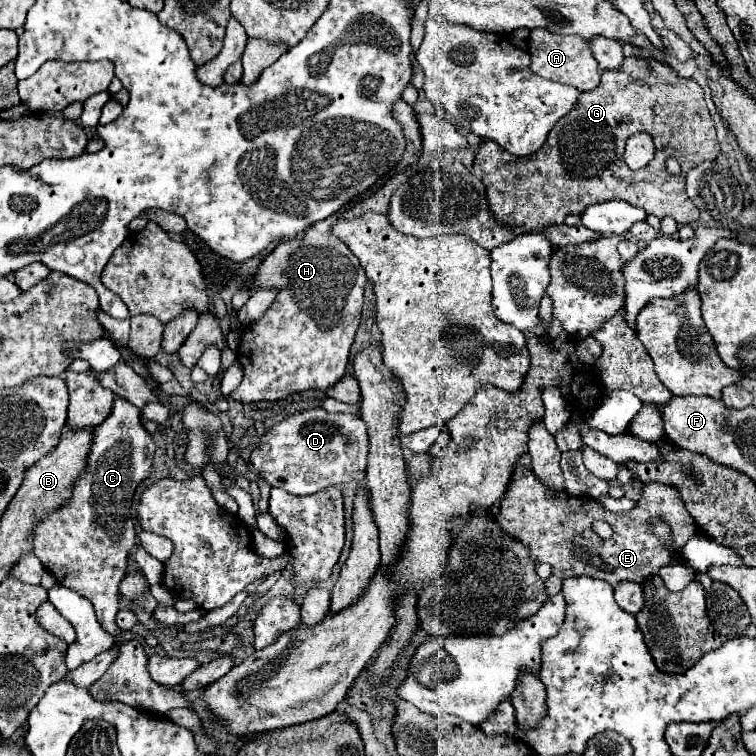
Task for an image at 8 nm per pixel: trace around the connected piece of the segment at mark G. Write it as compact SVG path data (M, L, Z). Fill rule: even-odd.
M625 57L623 65L615 71L605 71L597 89L581 93L573 109L561 117L549 131L547 141L539 151L527 157L515 157L499 147L491 139L483 139L473 163L473 175L481 179L487 187L489 207L495 219L503 225L513 225L517 233L525 233L545 225L557 225L567 215L581 215L587 205L601 201L627 201L633 207L641 207L651 215L673 217L679 225L689 225L699 219L699 209L685 193L685 175L703 161L715 161L719 157L719 141L715 137L715 123L703 99L703 89L689 79L681 79L667 63L657 59L637 59ZM647 131L655 139L655 159L639 169L631 171L623 161L623 149L627 139L637 133ZM675 157L681 163L681 175L669 175L665 171L665 159Z

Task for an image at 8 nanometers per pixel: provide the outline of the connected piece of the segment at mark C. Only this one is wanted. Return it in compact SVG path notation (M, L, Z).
M115 397L109 419L105 419L101 427L93 429L93 445L87 457L87 469L71 483L73 497L53 513L43 515L41 523L33 529L33 553L41 559L43 567L57 579L57 585L63 585L89 599L95 607L101 627L105 627L113 637L121 633L115 623L115 615L119 611L119 585L127 573L129 551L135 545L135 525L131 519L133 493L151 475L153 453L155 443L141 425L139 409L123 397Z

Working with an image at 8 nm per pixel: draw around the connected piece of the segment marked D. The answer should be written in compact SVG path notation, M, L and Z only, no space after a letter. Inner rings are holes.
M321 407L291 415L269 429L259 447L251 453L251 463L261 471L271 487L297 495L311 495L331 485L341 485L365 473L367 465L367 427L359 415L327 413Z

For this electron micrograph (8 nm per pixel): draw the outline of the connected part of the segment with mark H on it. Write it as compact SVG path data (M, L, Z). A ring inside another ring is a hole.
M331 215L323 221L313 223L305 229L303 237L281 241L257 267L255 275L243 283L251 293L261 289L277 289L275 301L265 311L259 321L249 323L241 331L241 343L237 347L237 361L243 367L243 381L231 393L231 397L239 403L255 403L255 401L277 401L285 399L295 391L307 389L327 389L337 383L343 375L343 369L349 363L349 349L359 327L361 307L363 307L363 291L365 291L365 271L359 259L345 247L329 227L337 223L337 215Z

